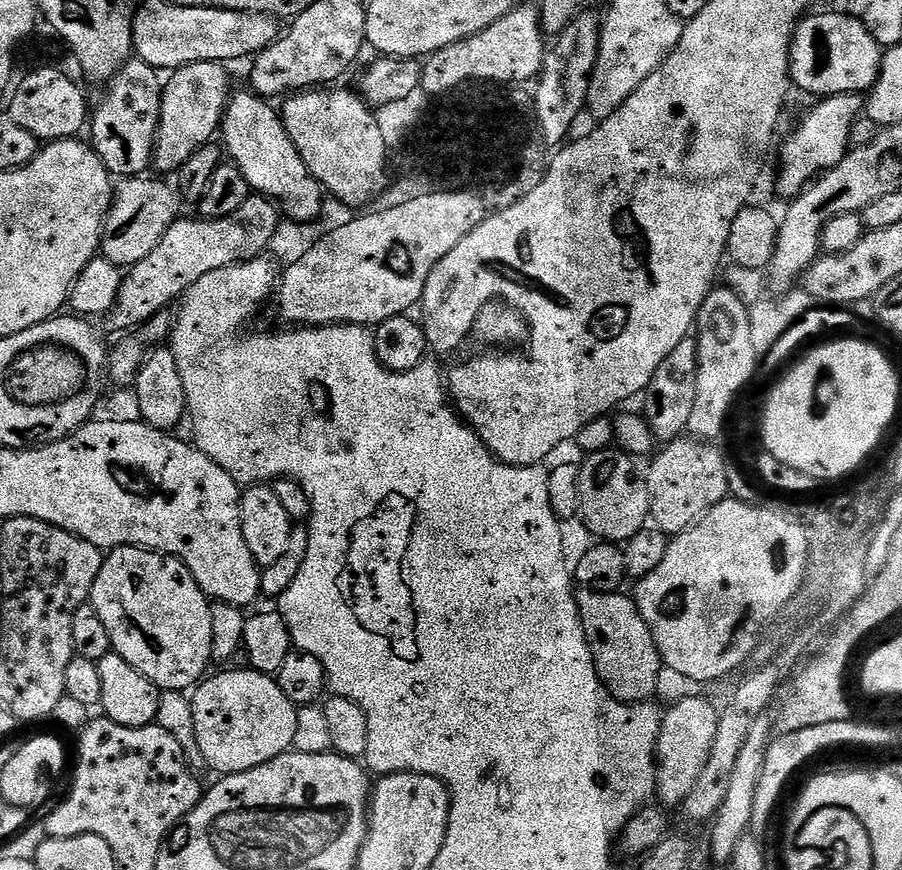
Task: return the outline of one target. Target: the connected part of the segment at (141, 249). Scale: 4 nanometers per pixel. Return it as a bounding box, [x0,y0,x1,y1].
[100,175,181,266]

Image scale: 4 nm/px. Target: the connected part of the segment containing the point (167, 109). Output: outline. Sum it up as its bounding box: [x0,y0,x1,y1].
[154,62,230,173]

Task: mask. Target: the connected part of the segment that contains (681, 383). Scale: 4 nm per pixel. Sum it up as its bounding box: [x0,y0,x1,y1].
[642,338,698,442]

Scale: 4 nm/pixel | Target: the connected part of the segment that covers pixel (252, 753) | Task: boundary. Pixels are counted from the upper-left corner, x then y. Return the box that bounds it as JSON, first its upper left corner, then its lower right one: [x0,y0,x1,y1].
[190,670,298,776]

